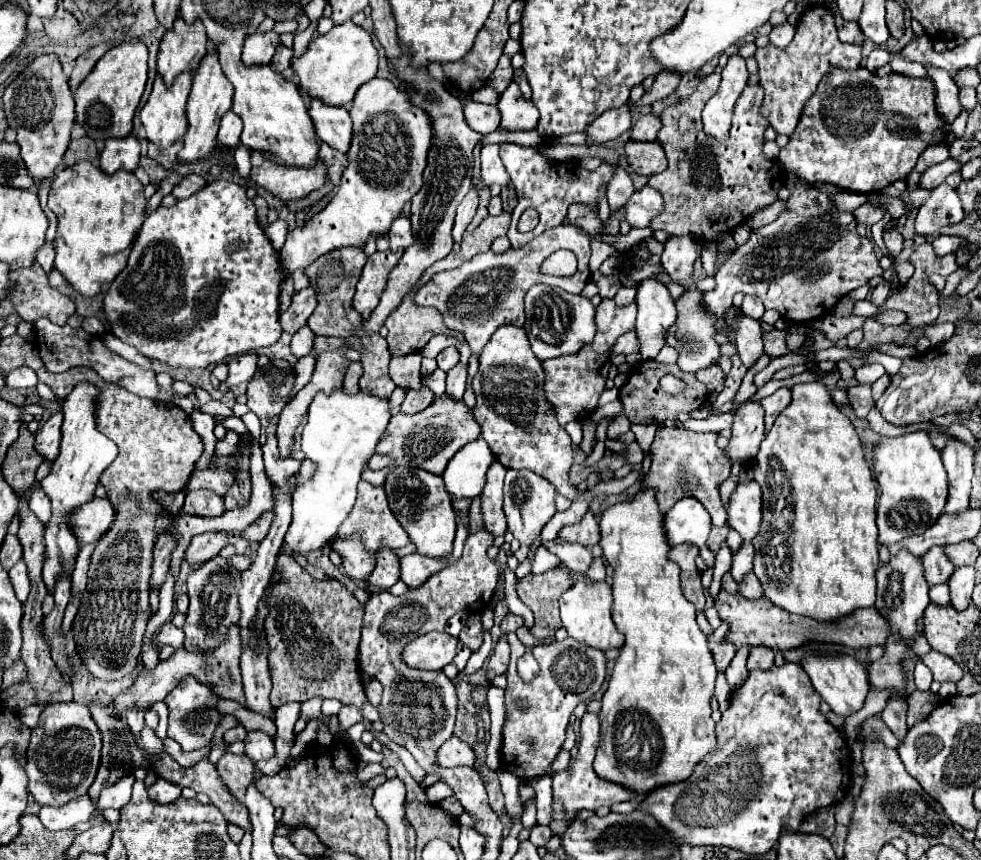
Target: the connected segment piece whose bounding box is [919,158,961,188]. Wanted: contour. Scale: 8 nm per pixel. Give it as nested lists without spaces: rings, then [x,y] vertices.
[[[953,158],[941,162],[941,164],[935,164],[931,168],[927,168],[923,174],[921,174],[921,180],[919,180],[919,188],[931,188],[931,186],[937,186],[939,182],[943,182],[943,178],[947,178],[951,172],[959,170],[961,164]]]

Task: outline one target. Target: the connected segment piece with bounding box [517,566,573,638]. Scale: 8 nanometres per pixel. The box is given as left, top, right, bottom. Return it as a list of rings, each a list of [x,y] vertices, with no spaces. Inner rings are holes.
[[[565,566],[543,574],[529,574],[519,582],[517,594],[535,616],[535,626],[531,628],[535,638],[549,638],[561,628],[559,598],[571,586],[573,576]]]

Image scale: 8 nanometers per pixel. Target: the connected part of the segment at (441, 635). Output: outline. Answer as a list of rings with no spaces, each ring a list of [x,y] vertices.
[[[431,632],[413,640],[403,650],[403,660],[419,670],[443,670],[457,656],[457,638],[447,632]]]

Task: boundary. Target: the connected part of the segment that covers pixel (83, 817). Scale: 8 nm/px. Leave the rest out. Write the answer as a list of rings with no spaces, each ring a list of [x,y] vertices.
[[[85,796],[85,798],[71,800],[67,806],[61,806],[61,808],[43,806],[39,812],[39,820],[47,830],[59,832],[59,830],[69,830],[79,822],[87,822],[93,810],[95,810],[95,804],[91,802],[89,796]]]

